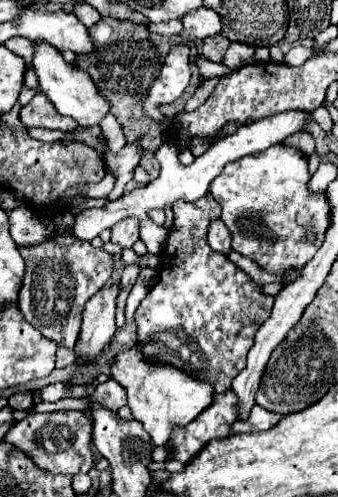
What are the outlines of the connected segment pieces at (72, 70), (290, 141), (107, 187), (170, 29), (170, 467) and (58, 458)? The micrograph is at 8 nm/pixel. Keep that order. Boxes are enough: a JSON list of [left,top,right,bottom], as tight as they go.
[[31,42,109,126],[283,131,316,158],[87,172,115,198],[147,20,183,34],[149,461,185,473],[3,410,93,474]]

